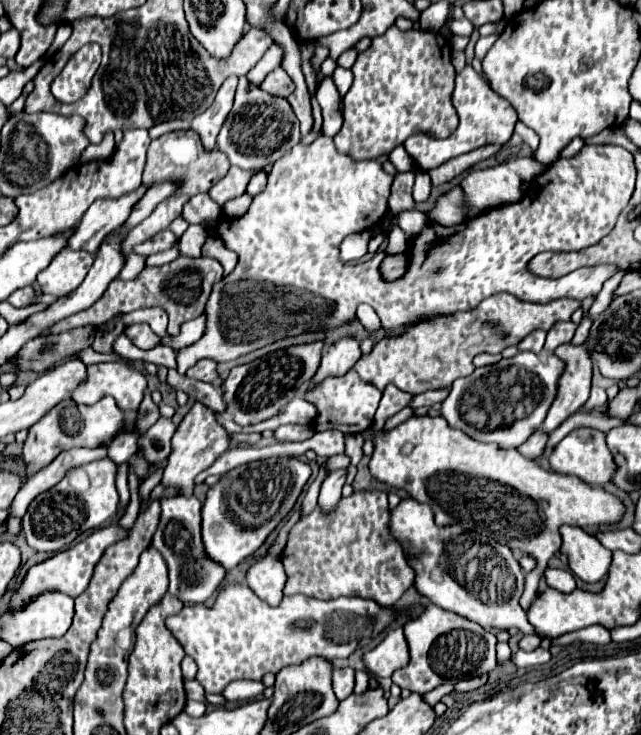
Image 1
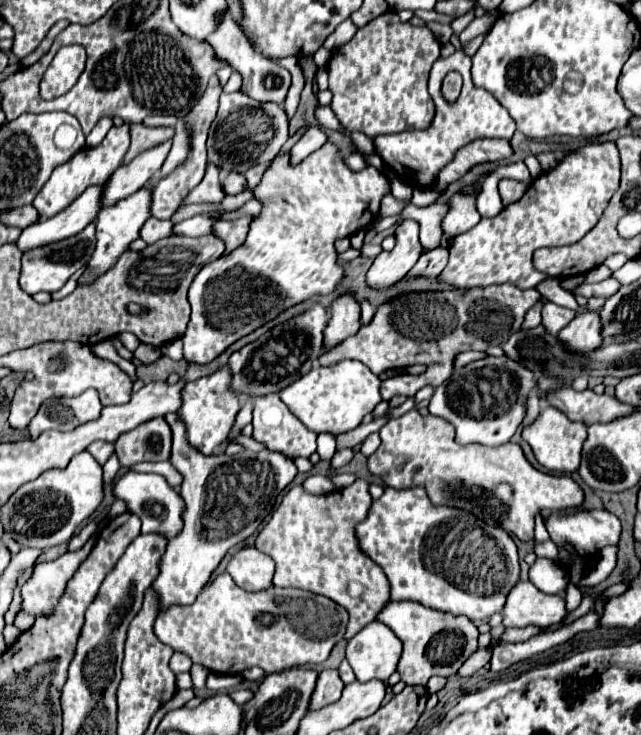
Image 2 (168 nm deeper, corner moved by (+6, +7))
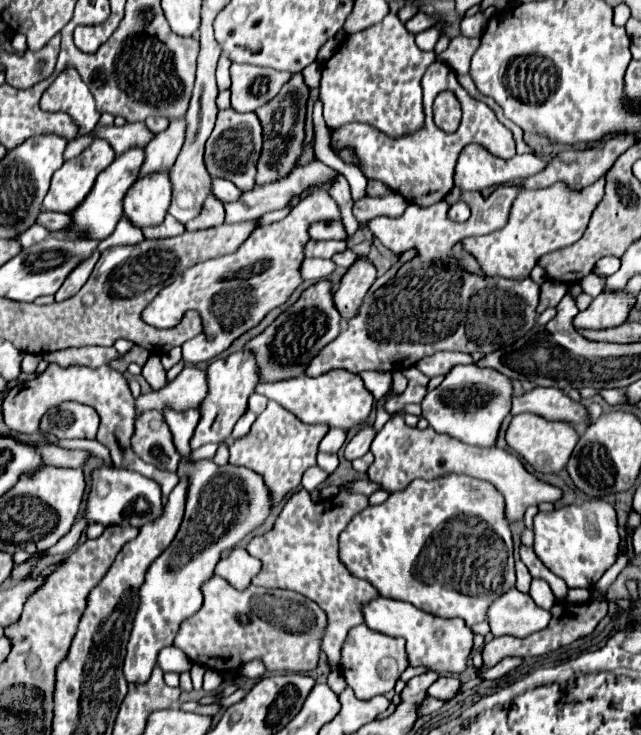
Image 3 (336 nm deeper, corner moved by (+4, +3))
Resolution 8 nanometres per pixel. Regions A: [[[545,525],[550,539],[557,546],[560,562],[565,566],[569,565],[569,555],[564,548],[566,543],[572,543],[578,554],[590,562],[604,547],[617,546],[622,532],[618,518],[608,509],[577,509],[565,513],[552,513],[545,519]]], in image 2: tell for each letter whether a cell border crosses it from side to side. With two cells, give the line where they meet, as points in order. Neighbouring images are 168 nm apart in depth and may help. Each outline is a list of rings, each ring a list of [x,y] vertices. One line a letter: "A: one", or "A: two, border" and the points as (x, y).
A: one

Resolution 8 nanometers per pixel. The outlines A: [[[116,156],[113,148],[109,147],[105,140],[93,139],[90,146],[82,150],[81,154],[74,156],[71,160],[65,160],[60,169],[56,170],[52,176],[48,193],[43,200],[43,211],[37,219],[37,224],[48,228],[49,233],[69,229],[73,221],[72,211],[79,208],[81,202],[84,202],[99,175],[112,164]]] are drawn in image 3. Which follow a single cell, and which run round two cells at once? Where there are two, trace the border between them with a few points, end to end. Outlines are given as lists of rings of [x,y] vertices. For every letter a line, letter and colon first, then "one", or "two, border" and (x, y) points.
A: two, border (43, 211), (57, 211), (70, 213)

